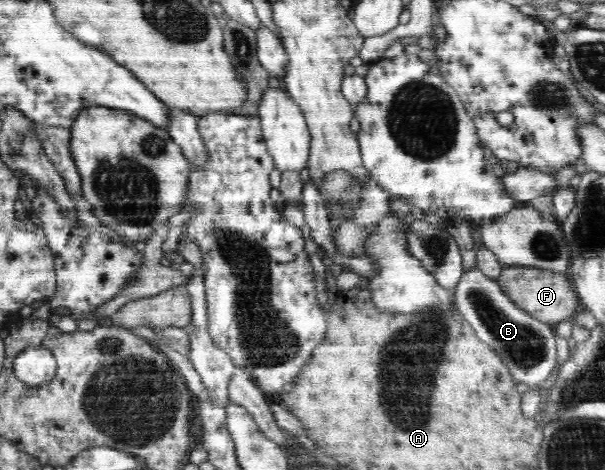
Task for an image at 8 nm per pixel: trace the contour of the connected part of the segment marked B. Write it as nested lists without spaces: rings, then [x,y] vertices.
[[[477,267],[461,275],[454,291],[456,308],[472,326],[479,340],[497,351],[517,383],[540,386],[551,382],[554,370],[558,367],[555,346],[557,334],[553,324],[541,322],[521,310],[501,290],[495,279],[489,278]]]

